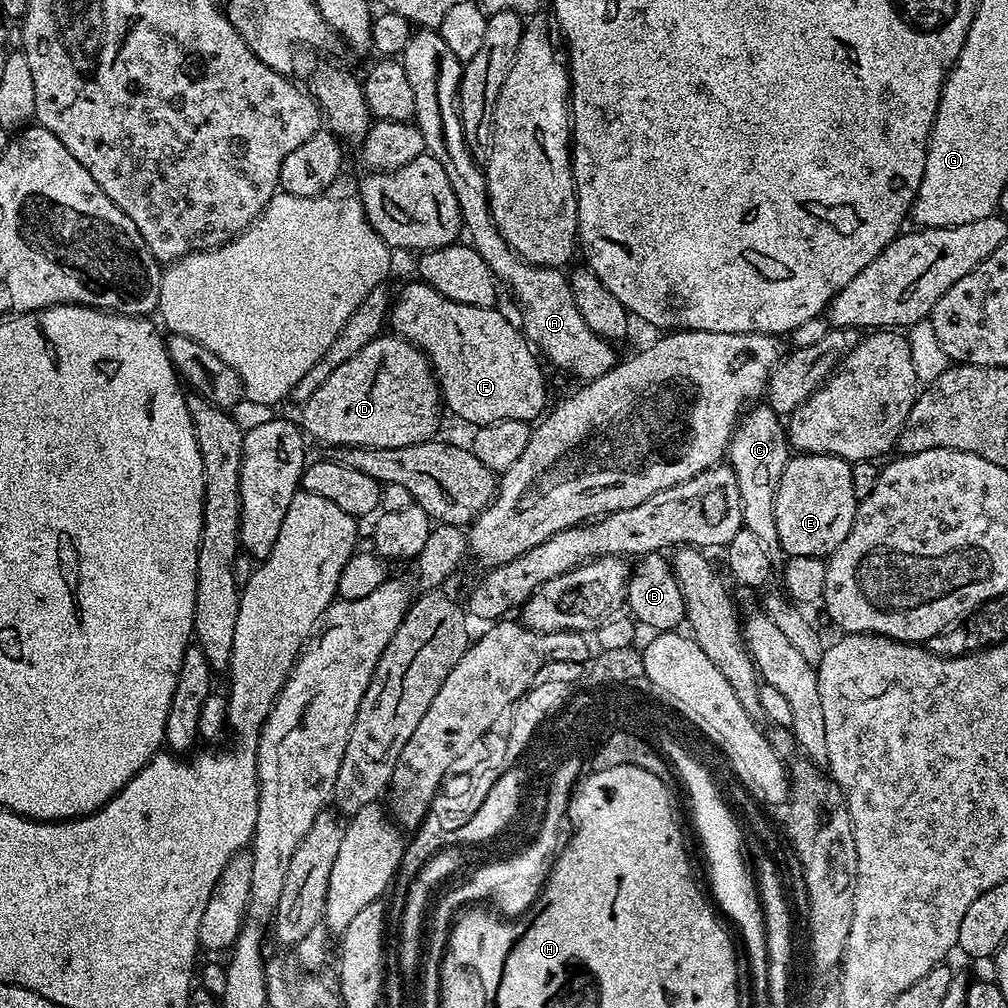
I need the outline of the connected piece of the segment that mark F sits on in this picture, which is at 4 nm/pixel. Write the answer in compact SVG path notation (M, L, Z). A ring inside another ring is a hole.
M415 283L401 294L400 302L391 309L390 320L396 323L399 335L420 345L430 355L447 411L449 408L454 415L469 420L472 426L492 424L496 420L535 421L545 411L548 388L544 385L544 372L536 361L537 353L521 329L515 323L512 325L499 307L483 308L454 302L435 292L429 284Z

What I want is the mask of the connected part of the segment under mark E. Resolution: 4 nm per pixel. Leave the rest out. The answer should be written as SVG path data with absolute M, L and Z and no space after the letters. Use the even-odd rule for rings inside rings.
M796 454L788 460L775 485L778 542L785 557L827 558L850 534L858 503L851 472L852 464L841 456Z

